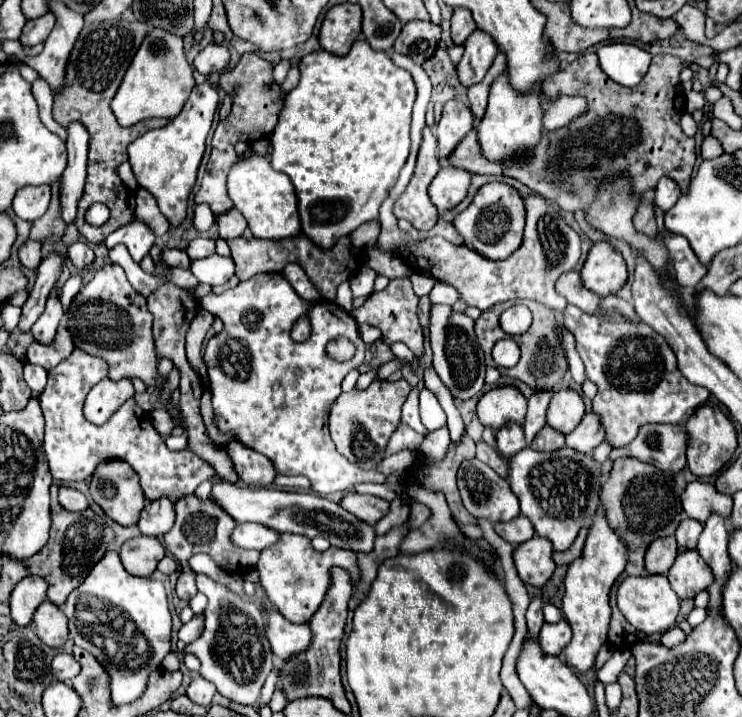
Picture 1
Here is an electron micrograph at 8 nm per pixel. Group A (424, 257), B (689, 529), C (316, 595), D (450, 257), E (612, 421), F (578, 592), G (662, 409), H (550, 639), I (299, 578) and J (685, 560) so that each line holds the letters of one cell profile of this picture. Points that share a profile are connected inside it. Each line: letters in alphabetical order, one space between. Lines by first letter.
A D
B
C I
E G
F
H
J

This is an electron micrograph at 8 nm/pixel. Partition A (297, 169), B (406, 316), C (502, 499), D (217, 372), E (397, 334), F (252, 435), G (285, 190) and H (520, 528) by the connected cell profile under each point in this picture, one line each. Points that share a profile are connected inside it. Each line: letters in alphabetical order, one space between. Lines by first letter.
A
B E
C
D F
G
H

